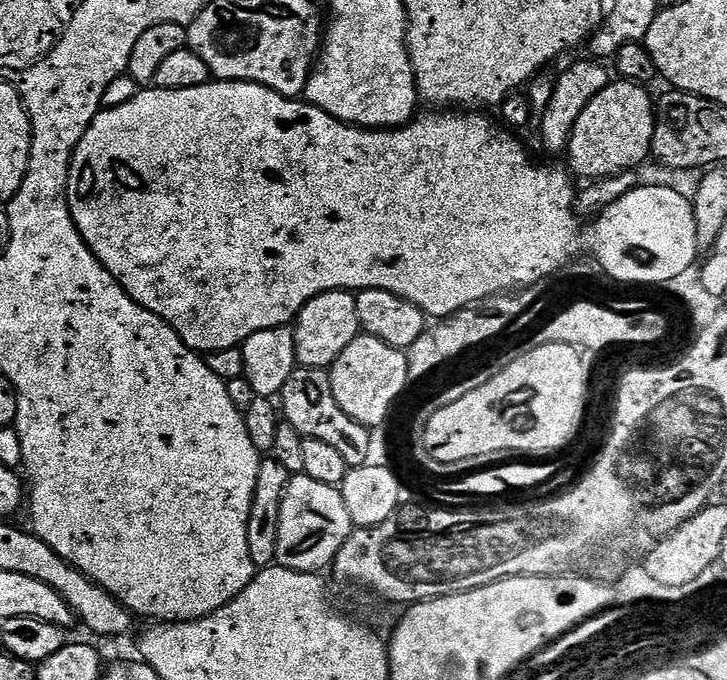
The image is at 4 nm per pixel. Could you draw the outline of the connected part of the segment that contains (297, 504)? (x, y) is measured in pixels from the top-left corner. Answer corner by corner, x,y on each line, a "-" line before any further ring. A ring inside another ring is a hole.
303,474
293,475
282,498
275,563
290,570
319,573
320,568
327,569
331,565
353,531
350,510
346,510
339,488
322,486
322,482
314,482
314,478

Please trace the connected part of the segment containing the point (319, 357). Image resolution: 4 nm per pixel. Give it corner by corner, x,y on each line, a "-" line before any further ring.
341,290
338,292
323,292
318,294
298,313
292,328
294,334
294,350
296,351
296,363
302,368
331,369
332,363
354,342
356,336
361,335
360,323
358,322
358,306
355,295
351,291

